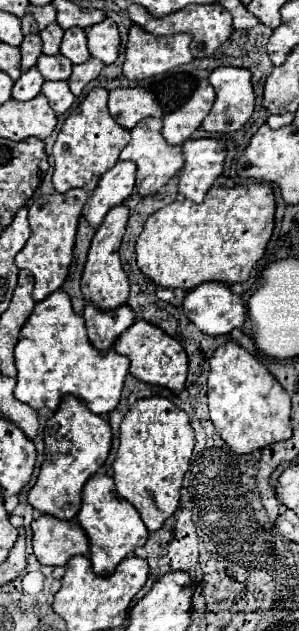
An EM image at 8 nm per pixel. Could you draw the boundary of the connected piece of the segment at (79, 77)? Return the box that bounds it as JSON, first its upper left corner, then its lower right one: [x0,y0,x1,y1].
[68,58,104,96]

